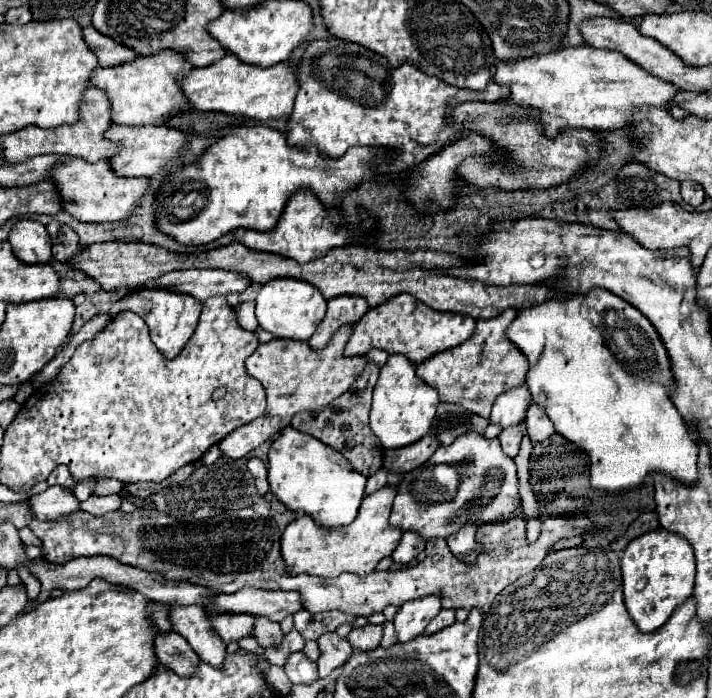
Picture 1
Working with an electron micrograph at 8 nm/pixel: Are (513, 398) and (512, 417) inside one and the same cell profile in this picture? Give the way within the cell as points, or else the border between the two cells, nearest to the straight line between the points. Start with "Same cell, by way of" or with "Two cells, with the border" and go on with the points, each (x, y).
Same cell, by way of (513, 417)

